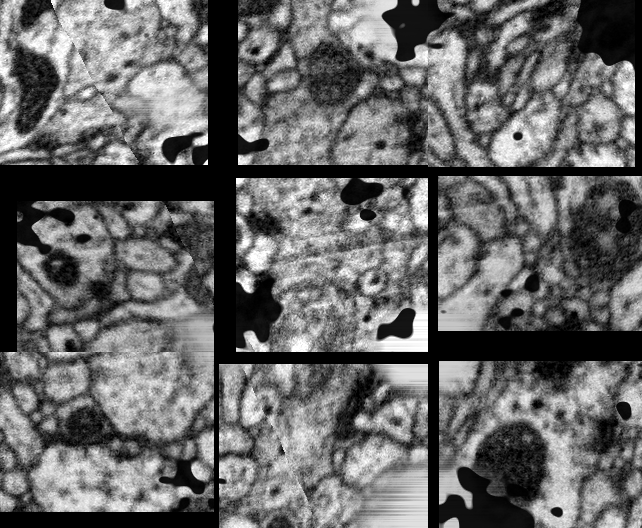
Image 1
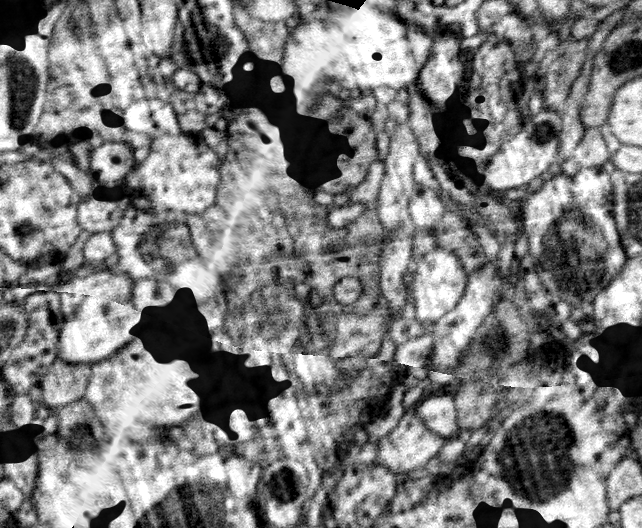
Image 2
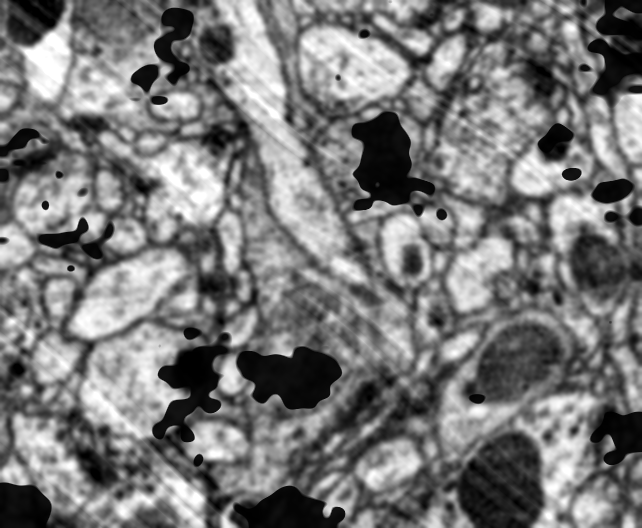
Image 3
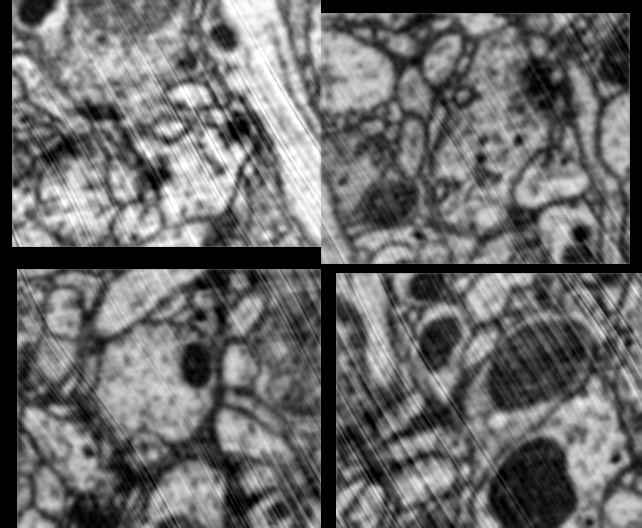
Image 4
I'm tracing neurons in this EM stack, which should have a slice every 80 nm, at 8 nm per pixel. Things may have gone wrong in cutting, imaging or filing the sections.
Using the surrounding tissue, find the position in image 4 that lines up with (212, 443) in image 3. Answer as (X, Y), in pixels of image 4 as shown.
(235, 434)

